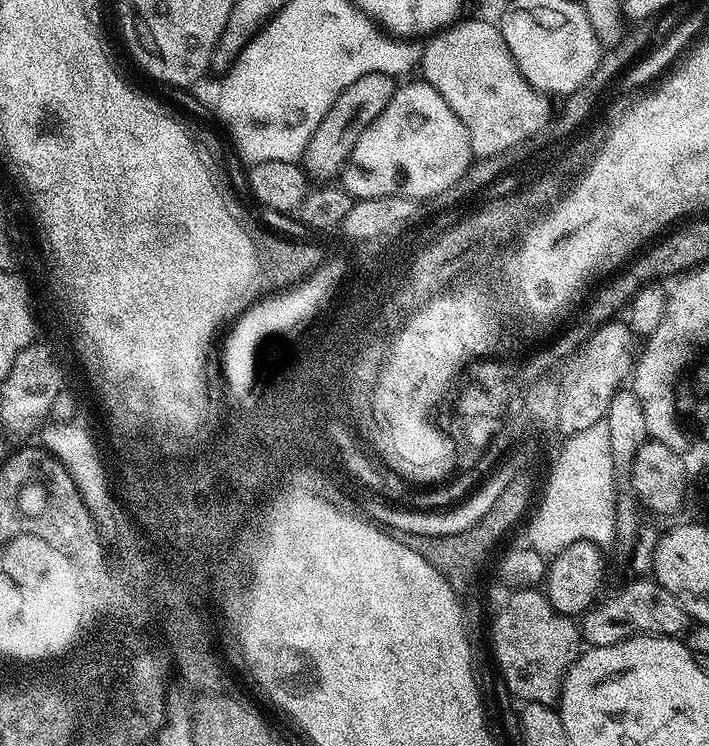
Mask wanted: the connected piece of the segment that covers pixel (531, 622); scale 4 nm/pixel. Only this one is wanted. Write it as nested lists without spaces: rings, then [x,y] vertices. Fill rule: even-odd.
[[[531,591],[512,599],[495,626],[490,652],[493,657],[496,655],[495,667],[507,691],[512,691],[520,702],[555,705],[564,688],[564,676],[582,651],[577,621],[554,610],[543,591]]]

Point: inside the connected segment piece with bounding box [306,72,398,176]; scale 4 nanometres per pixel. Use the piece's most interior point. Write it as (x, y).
(353, 110)

